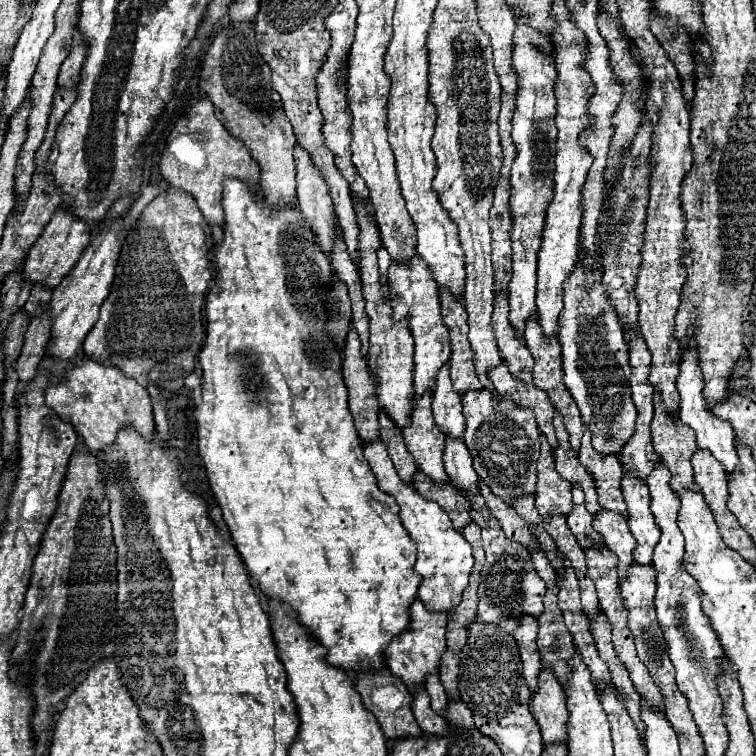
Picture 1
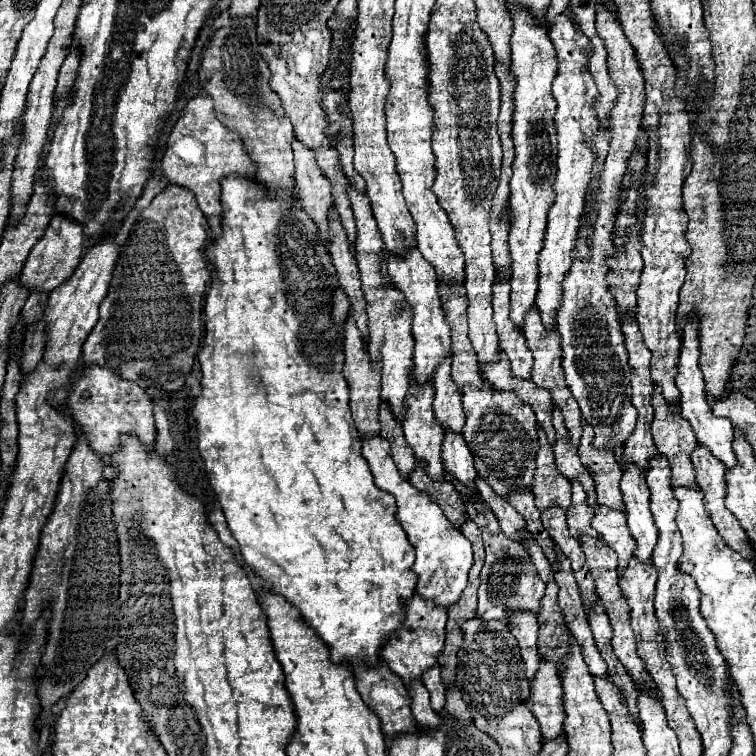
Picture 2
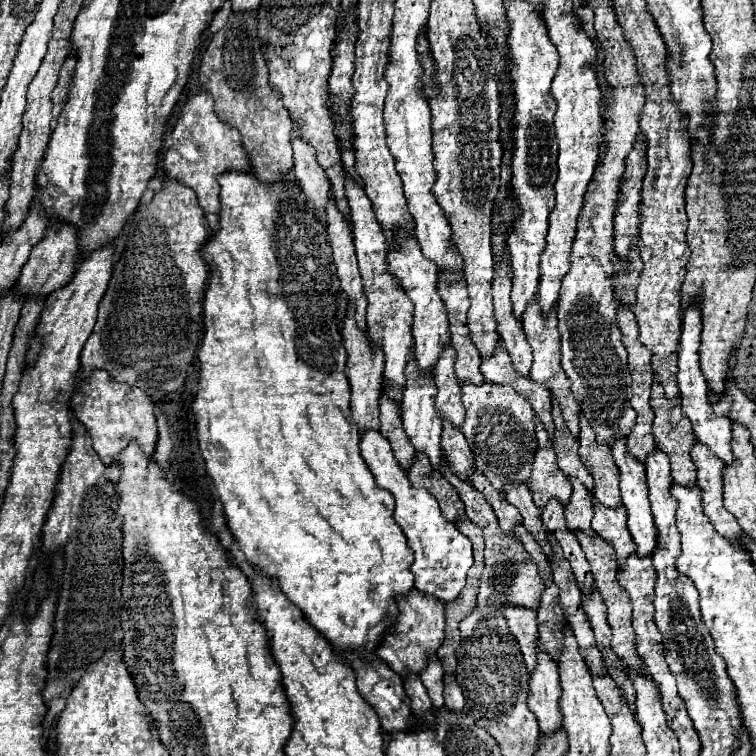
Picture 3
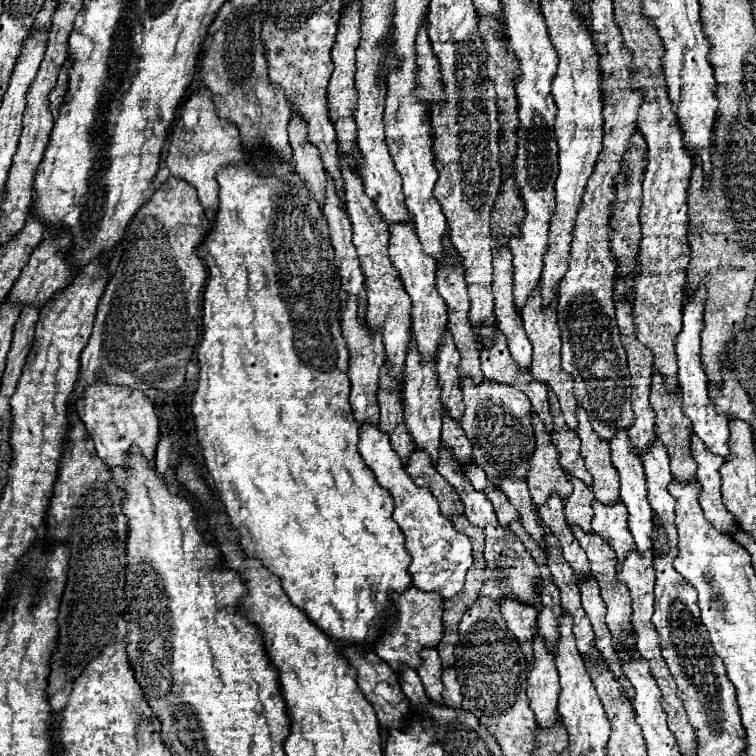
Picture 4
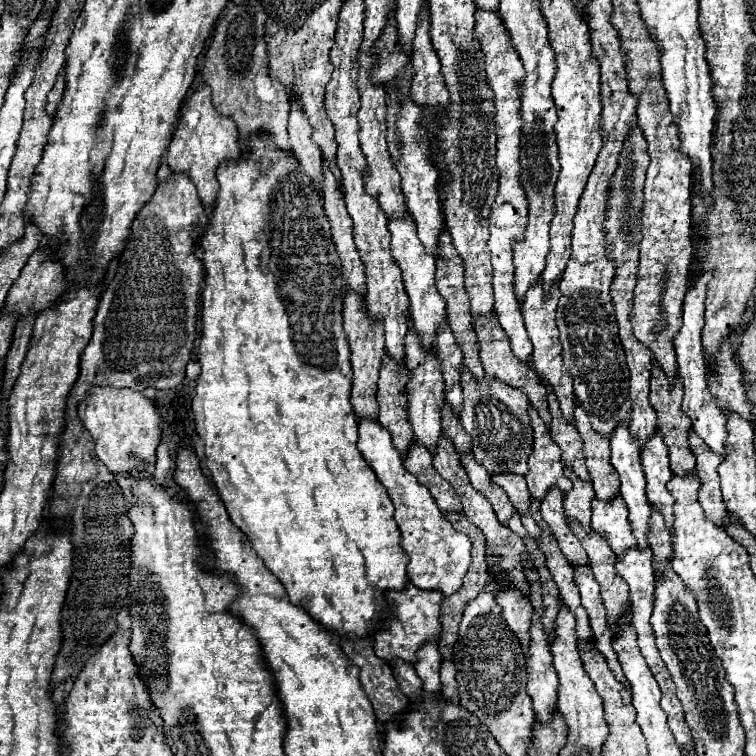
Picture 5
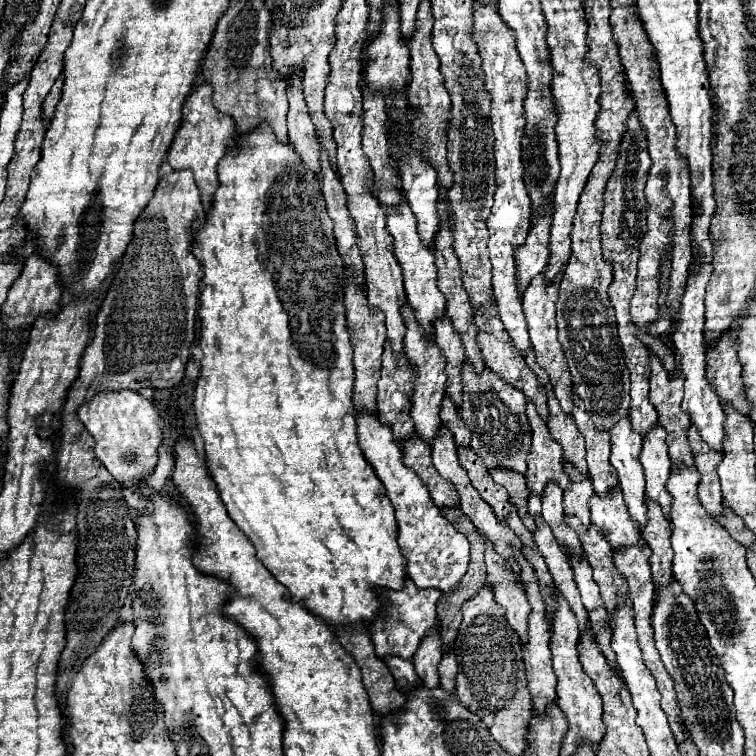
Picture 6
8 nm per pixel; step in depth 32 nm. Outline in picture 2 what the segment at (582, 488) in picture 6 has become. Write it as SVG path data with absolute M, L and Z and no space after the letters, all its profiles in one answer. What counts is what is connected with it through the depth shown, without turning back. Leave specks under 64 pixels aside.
M572 482L572 508L566 512L568 528L570 528L572 536L576 536L578 540L582 540L583 534L600 538L591 526L592 516L594 516L594 512L588 510L586 492L584 492L582 484L580 482Z

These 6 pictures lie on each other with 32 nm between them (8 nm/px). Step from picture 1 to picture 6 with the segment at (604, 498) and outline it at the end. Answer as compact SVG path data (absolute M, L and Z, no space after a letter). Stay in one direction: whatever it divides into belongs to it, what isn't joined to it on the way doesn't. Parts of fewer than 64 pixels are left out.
M574 394L574 422L586 440L586 462L594 482L596 496L608 496L618 486L616 470L610 464L610 436L594 428L590 416L584 410L584 402Z

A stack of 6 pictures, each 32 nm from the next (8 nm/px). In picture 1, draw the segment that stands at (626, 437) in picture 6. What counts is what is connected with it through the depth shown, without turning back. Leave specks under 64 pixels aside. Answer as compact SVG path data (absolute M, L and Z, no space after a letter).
M624 474L622 480L624 502L628 506L628 524L638 546L634 550L634 562L640 566L652 566L652 552L660 538L660 528L650 512L650 492L646 482L634 474Z

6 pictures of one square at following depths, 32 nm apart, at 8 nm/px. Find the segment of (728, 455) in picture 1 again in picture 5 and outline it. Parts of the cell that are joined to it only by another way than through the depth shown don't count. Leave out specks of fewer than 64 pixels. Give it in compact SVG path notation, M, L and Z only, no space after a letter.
M710 274L700 276L700 280L696 284L692 284L686 292L684 298L684 306L682 306L682 328L674 338L674 348L676 348L676 356L678 356L678 376L684 384L684 400L682 400L682 412L692 420L692 428L694 432L706 442L706 446L712 452L718 452L722 456L726 456L726 416L716 408L716 402L712 398L712 394L708 392L708 372L706 372L706 364L704 364L704 352L702 352L702 344L700 344L700 334L704 328L704 300L706 300L706 284L710 280Z

